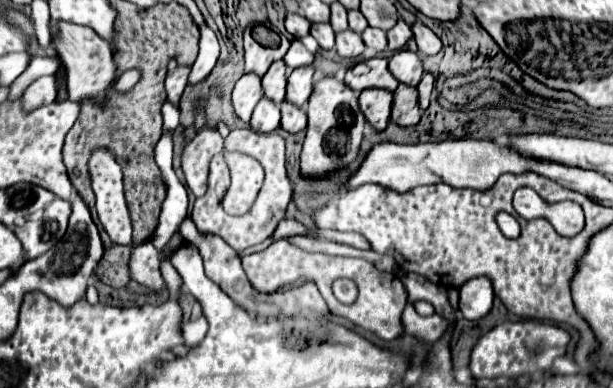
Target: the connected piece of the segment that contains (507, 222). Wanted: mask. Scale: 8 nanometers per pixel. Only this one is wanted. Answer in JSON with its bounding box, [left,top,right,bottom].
[495,213,519,239]

